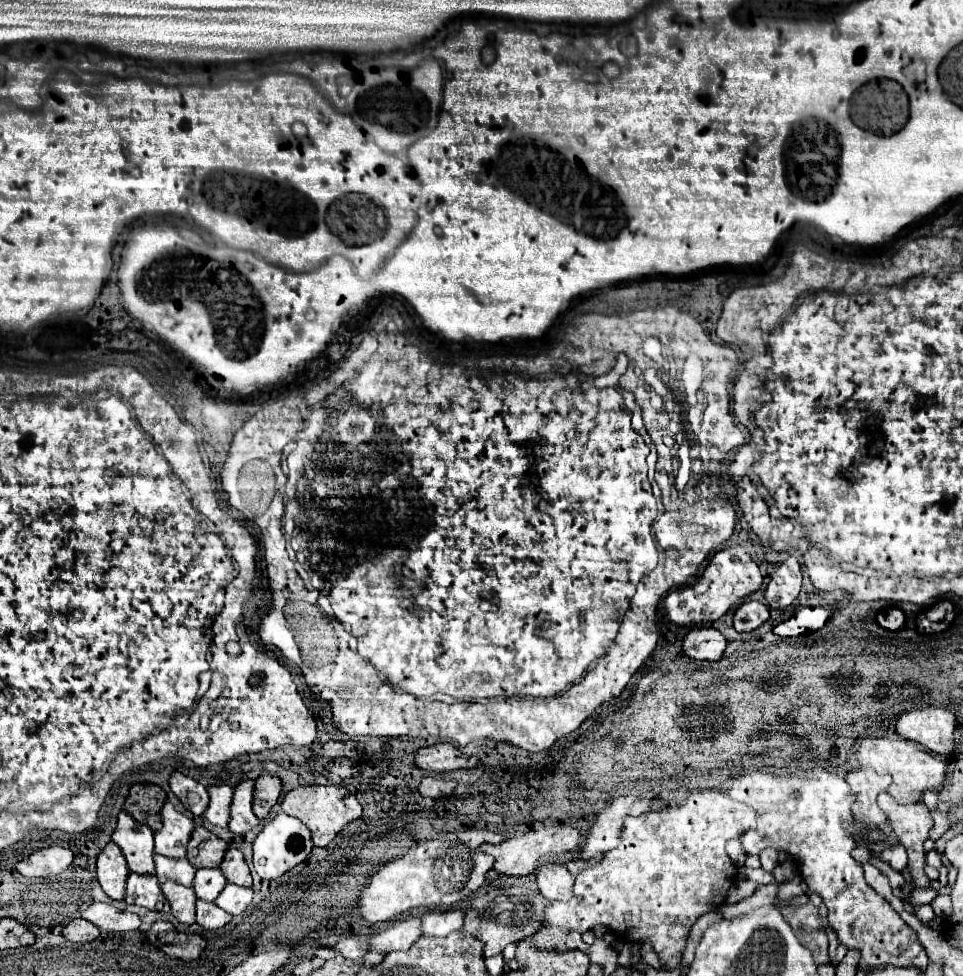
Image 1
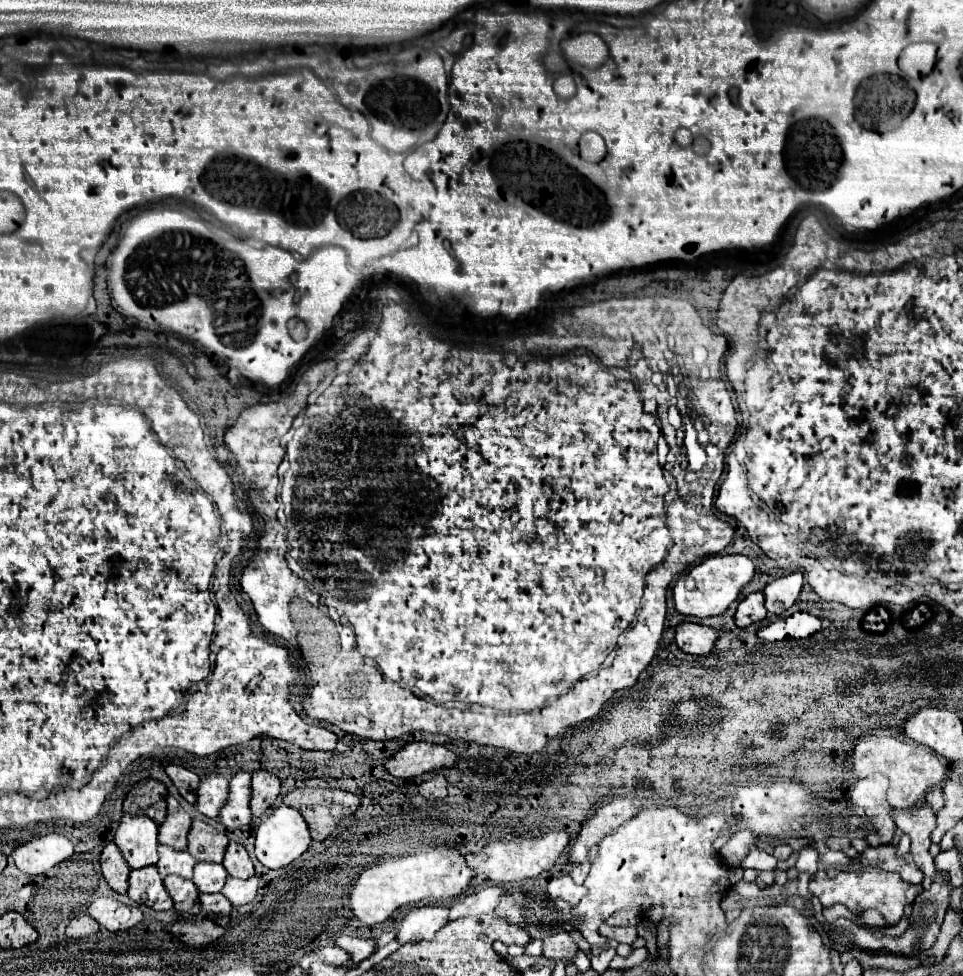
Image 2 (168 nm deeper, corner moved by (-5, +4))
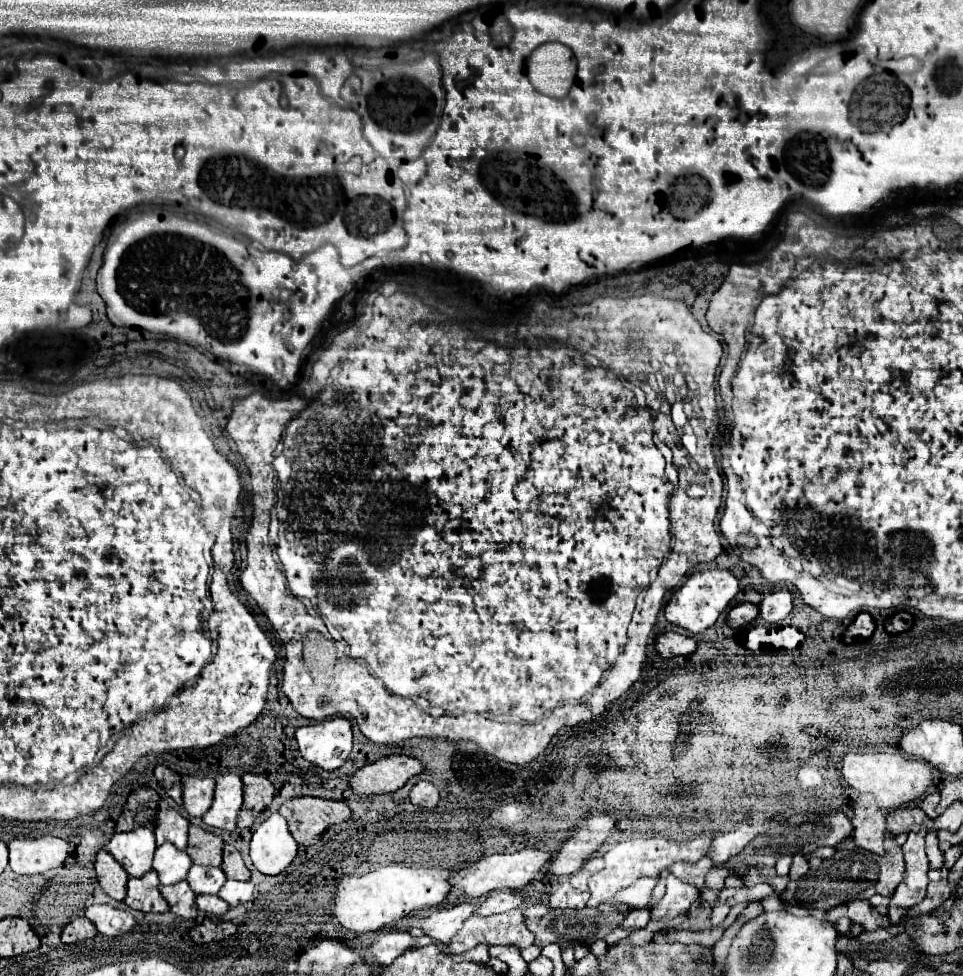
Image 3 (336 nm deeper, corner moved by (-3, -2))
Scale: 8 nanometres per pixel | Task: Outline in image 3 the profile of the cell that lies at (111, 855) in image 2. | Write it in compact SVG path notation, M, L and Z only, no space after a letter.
M100 850L96 856L96 876L98 876L98 884L102 886L102 890L112 896L114 900L124 900L126 896L126 882L128 882L128 874L124 872L124 868L112 858L110 852Z

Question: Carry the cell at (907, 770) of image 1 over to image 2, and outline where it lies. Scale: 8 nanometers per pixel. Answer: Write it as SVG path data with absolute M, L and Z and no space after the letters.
M872 736L864 738L854 746L852 752L852 770L858 778L866 778L868 772L882 772L888 780L888 802L892 808L912 808L926 796L926 790L938 786L946 778L946 770L940 764L938 756L930 752L930 748L912 742L912 740L896 740L890 736Z

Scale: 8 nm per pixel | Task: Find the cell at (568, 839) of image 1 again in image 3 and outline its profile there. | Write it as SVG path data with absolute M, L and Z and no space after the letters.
M522 850L522 852L514 852L514 854L492 854L486 856L474 864L470 864L468 868L460 870L456 874L456 878L452 880L454 888L462 888L464 894L468 896L484 896L486 892L492 890L518 890L526 884L530 884L534 878L538 878L540 870L544 868L544 864L550 860L550 854L544 850Z

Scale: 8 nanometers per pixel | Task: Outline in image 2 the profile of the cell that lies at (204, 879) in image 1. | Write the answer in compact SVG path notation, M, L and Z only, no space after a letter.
M198 862L194 866L194 884L200 892L208 892L208 894L214 894L214 892L220 892L224 882L228 878L228 872L224 870L222 864L214 864L214 862Z

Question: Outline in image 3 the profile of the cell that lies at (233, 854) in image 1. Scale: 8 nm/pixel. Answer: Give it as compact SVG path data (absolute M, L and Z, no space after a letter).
M226 844L224 846L224 862L222 862L222 870L226 874L226 878L234 878L234 880L250 880L250 870L246 868L240 852Z

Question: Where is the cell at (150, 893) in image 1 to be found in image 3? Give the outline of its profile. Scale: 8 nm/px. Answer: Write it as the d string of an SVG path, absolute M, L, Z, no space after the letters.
M150 870L140 878L130 878L124 902L140 912L168 912L168 902L164 902L162 894L158 892L158 884L156 870Z

